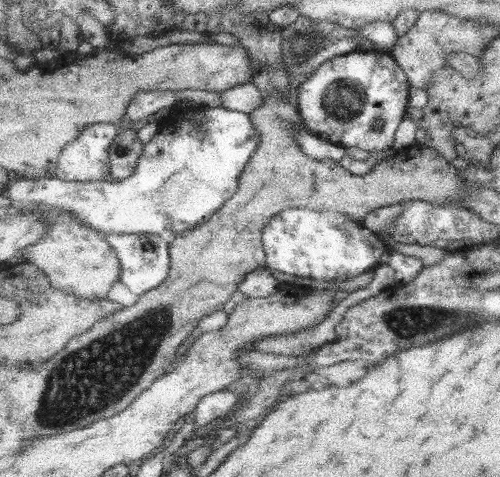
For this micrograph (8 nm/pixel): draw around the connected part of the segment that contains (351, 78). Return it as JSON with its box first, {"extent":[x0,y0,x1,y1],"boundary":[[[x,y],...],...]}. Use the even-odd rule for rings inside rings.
{"extent":[307,50,410,152],"boundary":[[[353,50],[319,66],[307,81],[307,126],[339,147],[380,152],[395,143],[398,127],[407,113],[410,83],[392,54]]]}

